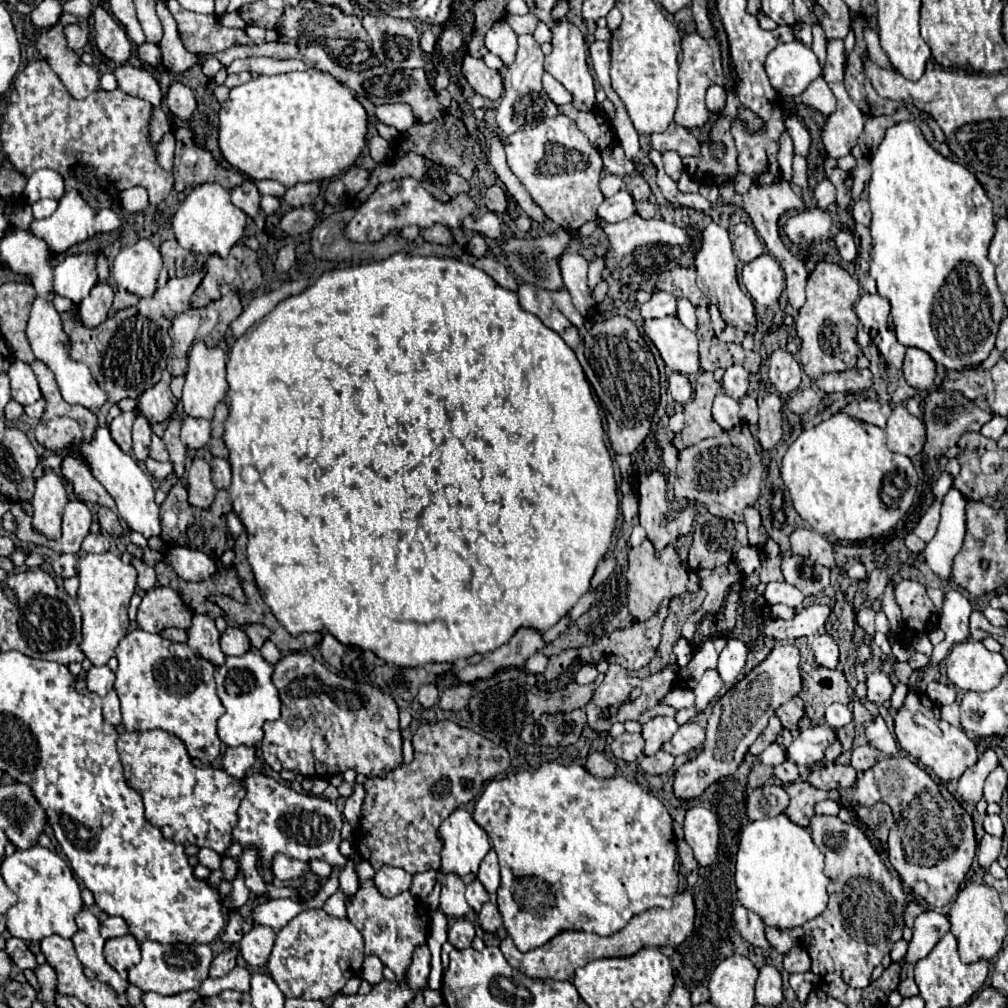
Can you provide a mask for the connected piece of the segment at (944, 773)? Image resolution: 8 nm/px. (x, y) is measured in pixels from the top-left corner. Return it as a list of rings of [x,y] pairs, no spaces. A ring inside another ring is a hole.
[[[910,691],[906,695],[904,705],[898,709],[894,717],[894,731],[898,745],[918,757],[926,767],[930,767],[942,781],[960,779],[960,775],[978,761],[978,751],[974,741],[966,737],[966,733],[960,727],[952,727],[946,721],[940,719],[940,707],[930,701],[926,693]]]

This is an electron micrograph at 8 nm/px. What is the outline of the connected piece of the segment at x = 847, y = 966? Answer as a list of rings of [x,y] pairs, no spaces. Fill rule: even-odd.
[[[814,815],[808,827],[814,843],[820,849],[826,849],[826,875],[830,877],[830,883],[828,883],[830,903],[824,913],[820,913],[816,919],[810,919],[802,925],[804,927],[802,945],[812,959],[812,973],[816,975],[840,973],[844,983],[848,983],[850,987],[862,987],[862,977],[870,977],[872,969],[880,965],[882,957],[892,951],[892,945],[898,939],[902,939],[904,909],[906,909],[906,895],[902,891],[902,881],[890,875],[878,851],[872,847],[868,837],[856,825],[844,823],[838,817]]]

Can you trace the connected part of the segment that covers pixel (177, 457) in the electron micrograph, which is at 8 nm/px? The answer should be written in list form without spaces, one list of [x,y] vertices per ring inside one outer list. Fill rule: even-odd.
[[[176,415],[176,417],[172,417],[172,421],[170,421],[170,425],[162,437],[166,443],[166,449],[170,453],[174,473],[178,477],[182,477],[182,473],[184,473],[184,461],[186,461],[186,447],[180,441],[180,427],[182,427],[182,419]]]

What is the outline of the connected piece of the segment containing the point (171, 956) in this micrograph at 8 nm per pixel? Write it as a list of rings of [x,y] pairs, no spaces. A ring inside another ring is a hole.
[[[156,941],[142,943],[142,961],[128,971],[128,981],[138,985],[142,991],[154,991],[160,995],[176,995],[182,991],[198,989],[208,977],[208,969],[214,955],[208,945],[162,945]]]

